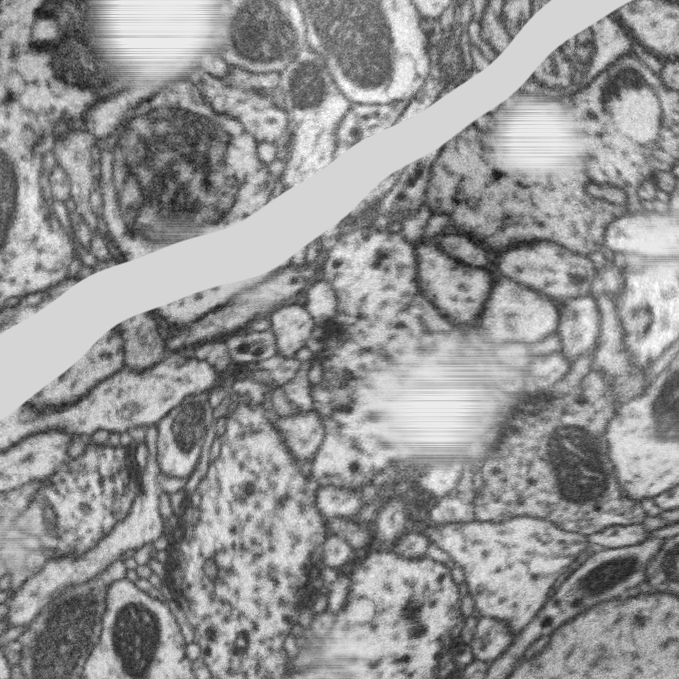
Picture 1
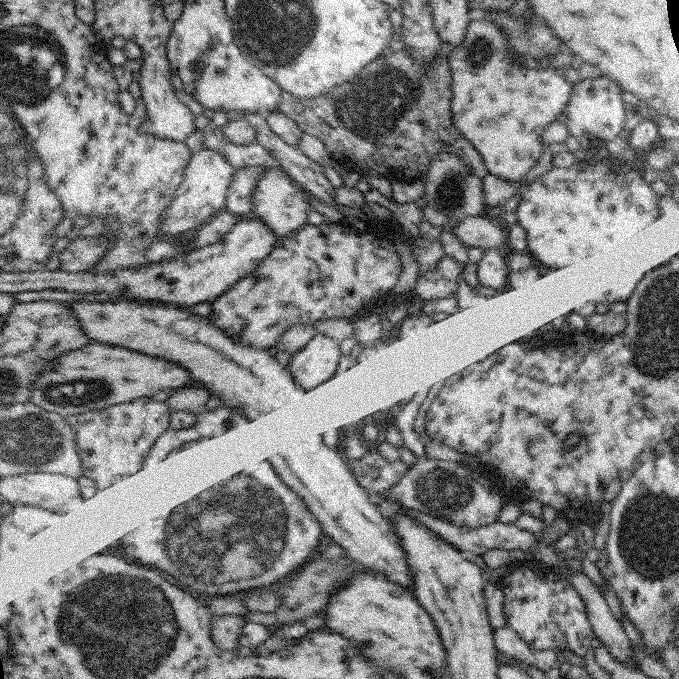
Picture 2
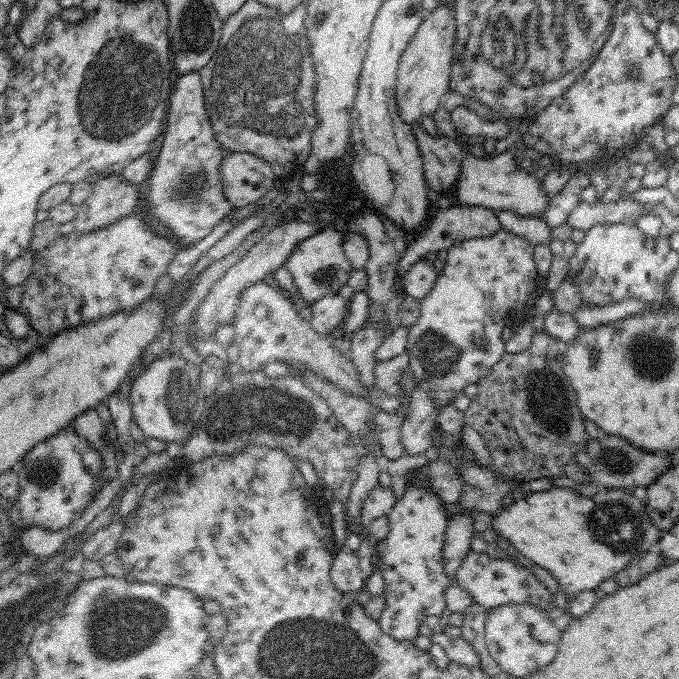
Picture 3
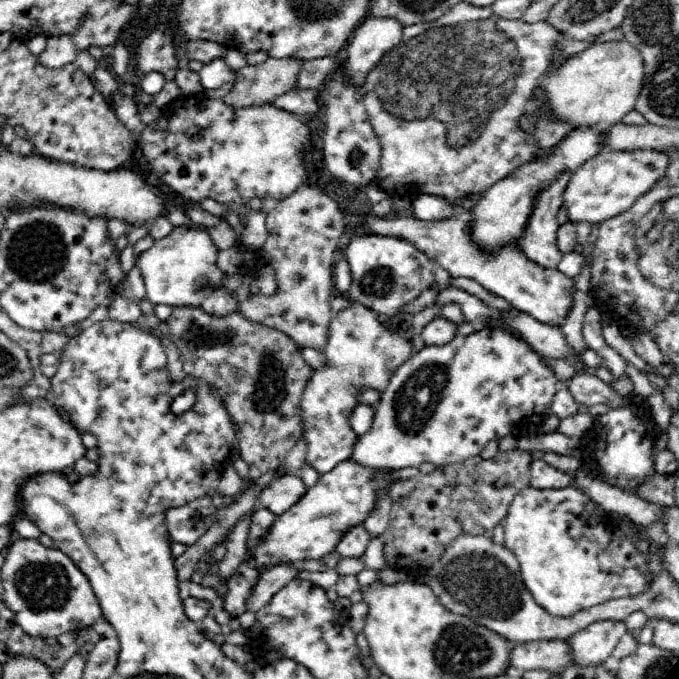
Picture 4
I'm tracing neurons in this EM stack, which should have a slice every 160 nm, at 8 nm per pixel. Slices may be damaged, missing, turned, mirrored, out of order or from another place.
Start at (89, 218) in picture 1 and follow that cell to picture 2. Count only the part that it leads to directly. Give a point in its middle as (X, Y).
(225, 628)

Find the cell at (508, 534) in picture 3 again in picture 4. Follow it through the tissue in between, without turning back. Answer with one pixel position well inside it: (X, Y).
(413, 638)

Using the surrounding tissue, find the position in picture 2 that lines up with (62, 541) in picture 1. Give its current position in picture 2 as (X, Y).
(584, 644)

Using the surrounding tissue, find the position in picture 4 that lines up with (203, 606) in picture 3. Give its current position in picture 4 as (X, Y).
(71, 448)

